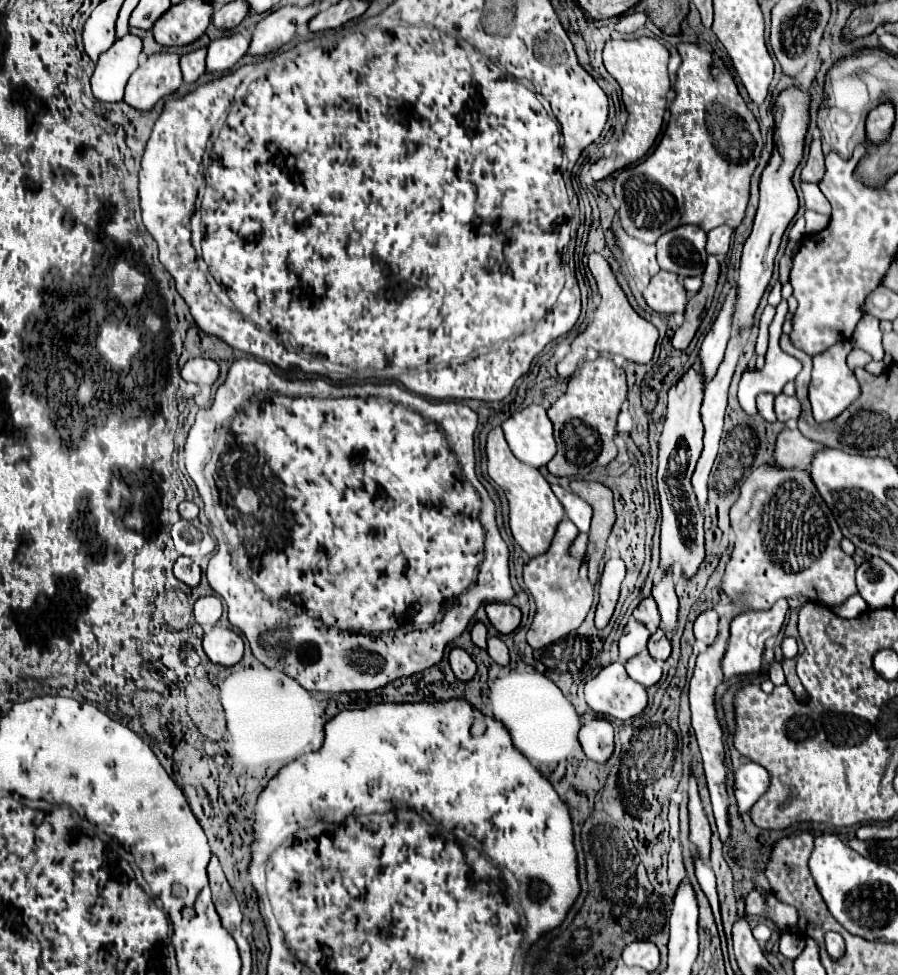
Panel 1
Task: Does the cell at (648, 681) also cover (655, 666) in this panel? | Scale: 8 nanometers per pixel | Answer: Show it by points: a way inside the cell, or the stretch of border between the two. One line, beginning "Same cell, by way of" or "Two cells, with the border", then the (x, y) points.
Same cell, by way of (649, 674)

